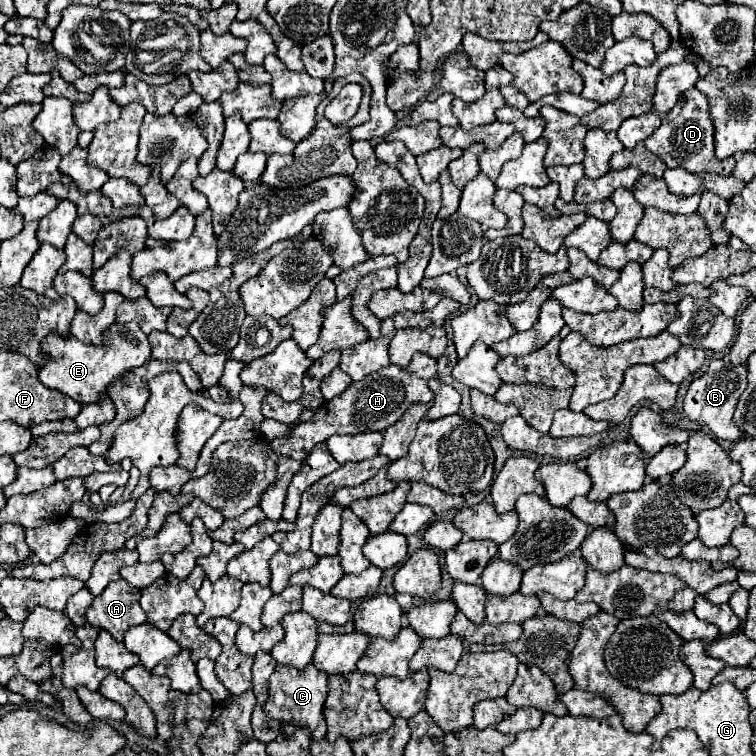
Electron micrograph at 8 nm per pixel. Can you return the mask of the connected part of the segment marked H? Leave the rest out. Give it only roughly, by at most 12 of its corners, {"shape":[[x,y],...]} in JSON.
{"shape":[[416,352],[352,382],[312,420],[272,440],[304,460],[334,434],[384,432],[432,402],[436,360]]}

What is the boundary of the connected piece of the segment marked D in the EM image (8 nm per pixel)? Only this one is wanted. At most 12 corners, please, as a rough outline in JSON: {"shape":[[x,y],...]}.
{"shape":[[690,88],[644,146],[668,168],[730,176],[706,94]]}

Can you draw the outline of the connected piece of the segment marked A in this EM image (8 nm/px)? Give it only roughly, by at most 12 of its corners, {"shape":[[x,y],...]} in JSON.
{"shape":[[110,582],[94,598],[86,622],[122,642],[146,622],[140,590]]}

